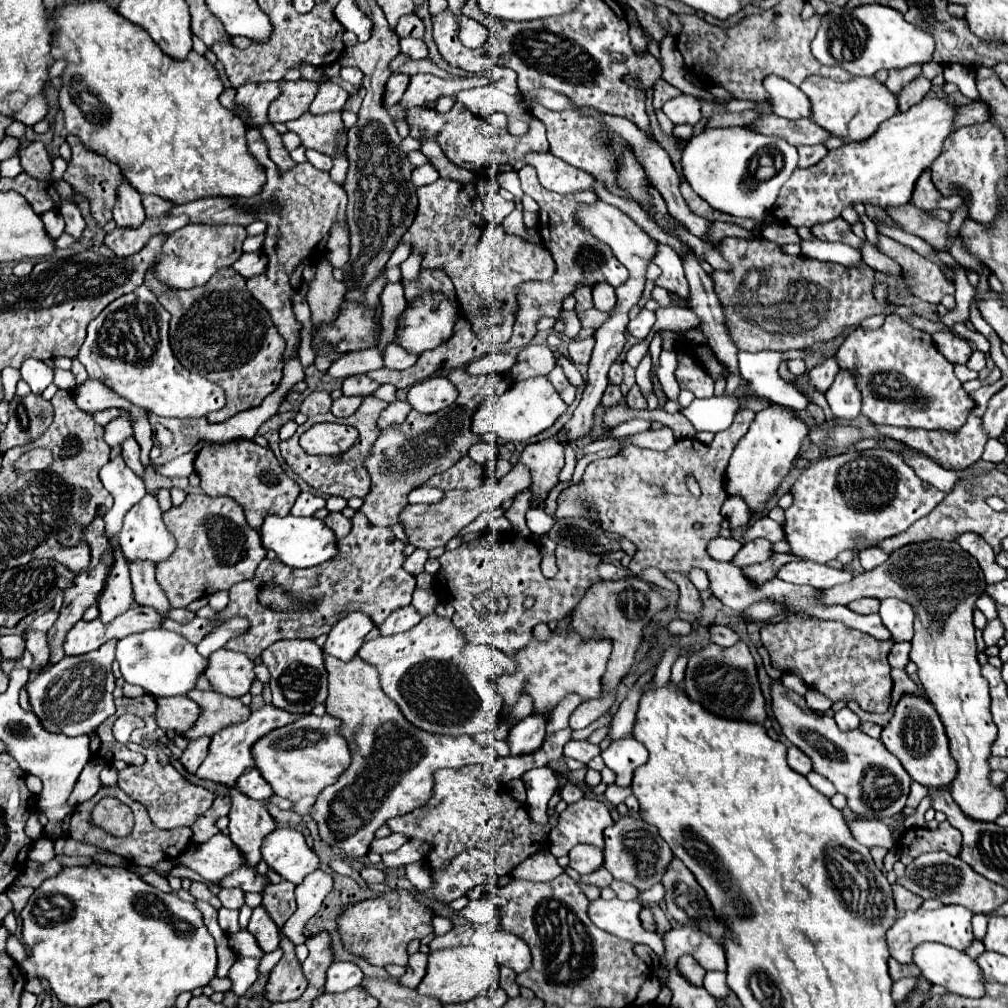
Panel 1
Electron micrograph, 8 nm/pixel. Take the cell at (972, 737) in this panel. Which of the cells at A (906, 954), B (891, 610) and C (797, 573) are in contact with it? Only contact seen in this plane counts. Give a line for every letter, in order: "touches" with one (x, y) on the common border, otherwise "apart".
A: apart
B: touches (912, 610)
C: touches (838, 584)

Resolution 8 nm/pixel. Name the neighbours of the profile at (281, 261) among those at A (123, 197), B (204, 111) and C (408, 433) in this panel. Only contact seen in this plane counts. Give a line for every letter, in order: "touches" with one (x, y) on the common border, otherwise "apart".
A: touches (132, 226)
B: touches (236, 197)
C: apart

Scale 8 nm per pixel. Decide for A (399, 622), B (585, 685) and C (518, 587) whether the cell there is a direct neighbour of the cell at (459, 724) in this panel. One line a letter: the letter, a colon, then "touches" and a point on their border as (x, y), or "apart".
A: touches (405, 630)
B: touches (501, 697)
C: touches (461, 629)

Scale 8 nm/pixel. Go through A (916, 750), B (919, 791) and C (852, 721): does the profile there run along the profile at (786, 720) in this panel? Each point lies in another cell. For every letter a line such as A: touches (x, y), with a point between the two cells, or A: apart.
A: touches (896, 758)
B: touches (908, 793)
C: touches (841, 728)

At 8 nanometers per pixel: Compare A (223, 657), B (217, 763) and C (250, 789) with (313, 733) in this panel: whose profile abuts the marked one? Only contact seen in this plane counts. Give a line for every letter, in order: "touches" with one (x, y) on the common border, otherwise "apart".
A: apart
B: touches (265, 734)
C: touches (264, 780)

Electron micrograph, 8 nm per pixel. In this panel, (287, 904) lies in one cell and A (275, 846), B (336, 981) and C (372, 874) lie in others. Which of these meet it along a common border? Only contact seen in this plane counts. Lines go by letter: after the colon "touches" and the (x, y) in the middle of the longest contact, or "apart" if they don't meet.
A: touches (290, 881)
B: apart
C: apart

